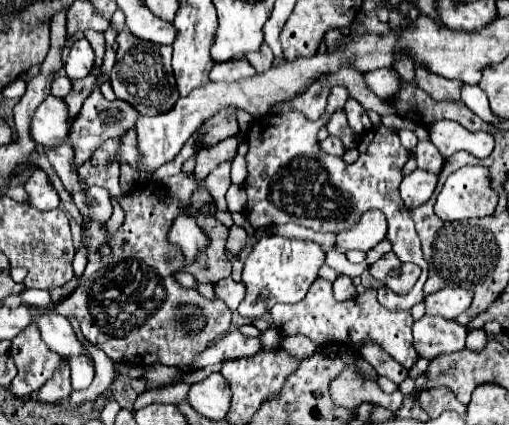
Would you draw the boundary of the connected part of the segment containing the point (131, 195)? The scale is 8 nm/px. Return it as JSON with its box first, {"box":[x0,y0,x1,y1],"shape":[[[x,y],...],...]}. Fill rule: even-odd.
{"box":[54,138,232,366],"shape":[[[116,138],[106,140],[78,168],[78,176],[88,186],[106,188],[110,196],[114,196],[122,204],[126,212],[124,222],[114,234],[110,234],[104,224],[88,220],[86,232],[82,234],[82,240],[88,246],[88,264],[82,282],[64,302],[56,304],[54,308],[62,316],[72,314],[82,324],[82,332],[88,336],[88,340],[94,340],[94,344],[100,346],[110,360],[132,360],[142,362],[146,366],[156,362],[166,366],[182,362],[188,364],[194,354],[202,352],[212,340],[230,330],[230,308],[224,302],[206,300],[194,288],[184,288],[176,282],[174,276],[178,272],[188,272],[198,282],[208,284],[216,284],[218,280],[230,276],[232,264],[224,254],[228,228],[220,224],[214,216],[200,212],[192,214],[192,208],[184,206],[178,198],[174,198],[160,182],[138,182],[134,190],[124,192],[120,188],[120,166],[106,164],[106,160],[116,152],[116,148]],[[180,214],[192,216],[210,240],[206,250],[200,254],[204,260],[200,260],[198,264],[186,264],[182,258],[182,250],[170,246],[168,242],[168,230],[174,218]],[[100,244],[110,246],[108,256],[98,254]],[[182,302],[200,306],[206,316],[204,332],[188,334],[182,328],[182,312],[179,308]]]}

